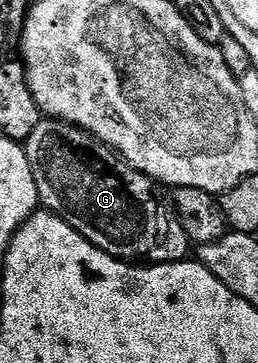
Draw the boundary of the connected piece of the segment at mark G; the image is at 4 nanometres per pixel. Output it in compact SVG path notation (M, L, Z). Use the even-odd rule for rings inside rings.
M48 117L42 118L39 125L35 125L35 129L31 133L31 137L24 140L23 146L27 157L29 158L29 164L31 165L31 173L35 177L37 182L37 197L43 204L44 210L51 211L53 214L58 215L61 220L67 225L71 225L71 229L75 229L84 239L91 241L91 245L95 245L103 253L107 253L111 257L120 259L122 263L130 265L152 265L155 263L184 263L190 258L189 250L191 250L191 244L189 241L188 233L183 229L183 225L177 218L171 217L170 212L157 204L157 195L155 190L155 184L153 180L148 179L142 171L137 171L130 163L126 163L116 151L105 146L105 144L94 138L93 135L88 135L81 127L76 127L70 123L65 123L61 119L51 119Z

